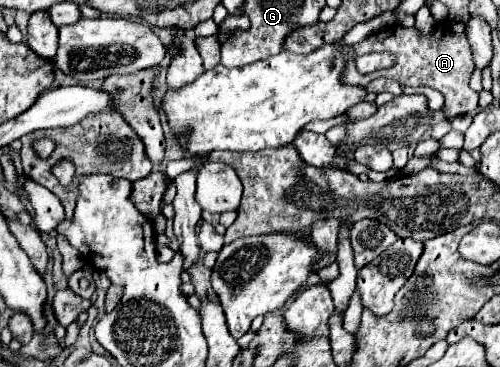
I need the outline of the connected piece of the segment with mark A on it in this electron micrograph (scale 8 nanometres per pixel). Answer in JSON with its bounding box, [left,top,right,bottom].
[343,20,479,116]

